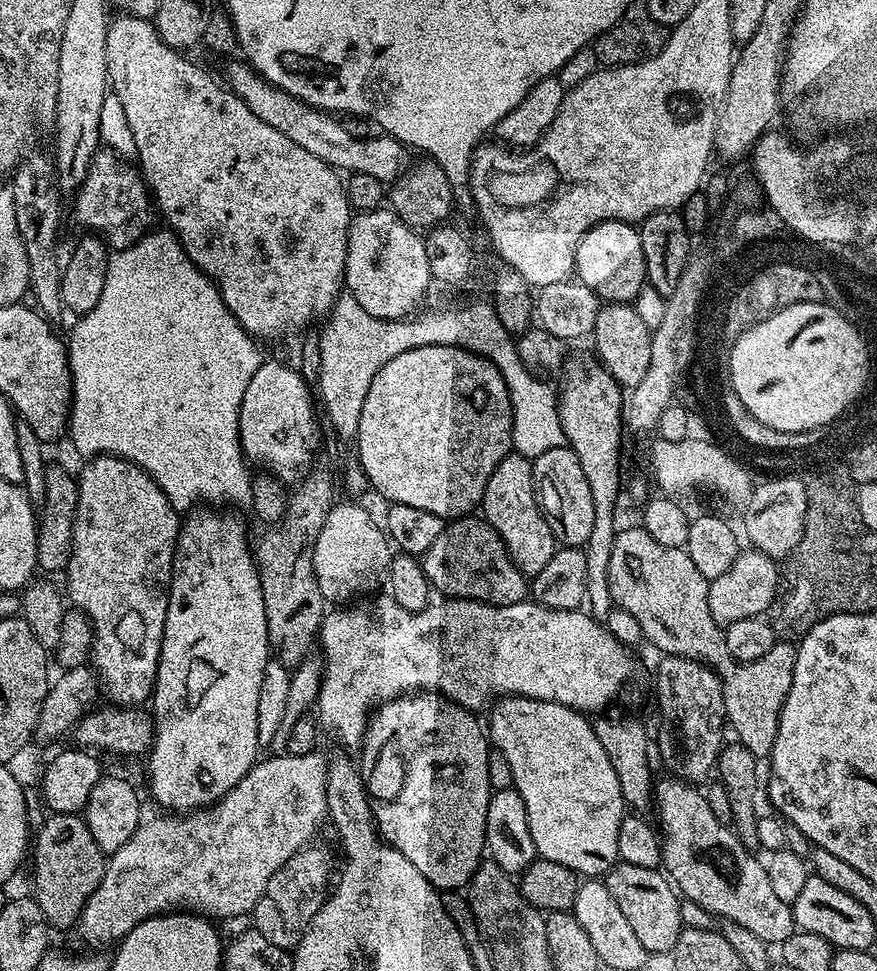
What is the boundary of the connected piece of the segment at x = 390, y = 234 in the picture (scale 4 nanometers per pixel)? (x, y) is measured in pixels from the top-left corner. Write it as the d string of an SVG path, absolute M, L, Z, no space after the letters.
M387 207L359 213L348 228L344 282L366 314L390 321L411 317L421 307L428 284L433 283L424 236L403 224Z

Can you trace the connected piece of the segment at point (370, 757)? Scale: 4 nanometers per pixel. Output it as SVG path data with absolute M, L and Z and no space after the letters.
M414 692L411 694L405 694L388 700L385 704L379 705L378 711L369 719L368 730L364 733L364 739L362 741L362 749L364 753L361 754L359 763L362 765L362 775L364 778L365 785L368 789L368 795L373 801L379 802L379 800L396 800L396 804L379 804L377 803L374 808L374 815L376 817L376 827L383 839L387 843L391 844L393 848L396 848L401 854L408 859L410 862L414 862L414 867L418 869L418 874L422 874L422 878L426 878L432 883L433 888L437 890L460 890L467 885L468 881L471 880L472 875L476 873L476 868L479 866L482 857L485 855L486 849L484 846L484 831L486 830L486 806L488 805L488 797L490 795L490 785L488 782L488 753L490 751L490 740L486 735L485 729L475 720L473 713L469 709L463 708L461 704L453 704L452 701L444 699L443 696L438 692Z

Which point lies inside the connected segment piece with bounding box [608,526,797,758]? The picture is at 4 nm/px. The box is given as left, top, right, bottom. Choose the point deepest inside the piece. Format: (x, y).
(658, 585)

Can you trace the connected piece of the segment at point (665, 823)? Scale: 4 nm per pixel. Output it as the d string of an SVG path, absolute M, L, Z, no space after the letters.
M657 779L654 784L654 808L656 804L656 812L660 815L658 832L662 837L660 859L663 871L670 874L673 885L683 899L698 902L698 906L711 912L713 917L725 916L738 922L738 926L746 926L750 934L758 934L758 938L762 938L770 946L779 946L786 938L790 938L794 930L791 907L774 894L766 870L759 859L736 837L735 831L714 818L714 810L710 810L707 795L701 789L699 792L696 789L699 787L686 779L669 779Z

